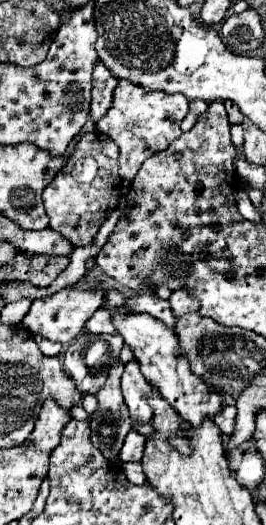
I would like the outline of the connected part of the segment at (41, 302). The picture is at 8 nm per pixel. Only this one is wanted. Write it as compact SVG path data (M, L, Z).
M62 289L62 291L54 293L52 297L36 299L32 303L28 315L24 317L22 325L30 333L38 333L44 339L58 341L58 343L70 343L84 329L88 317L94 311L98 311L100 307L104 307L104 293L100 293L100 289L92 289L92 291L90 289Z

